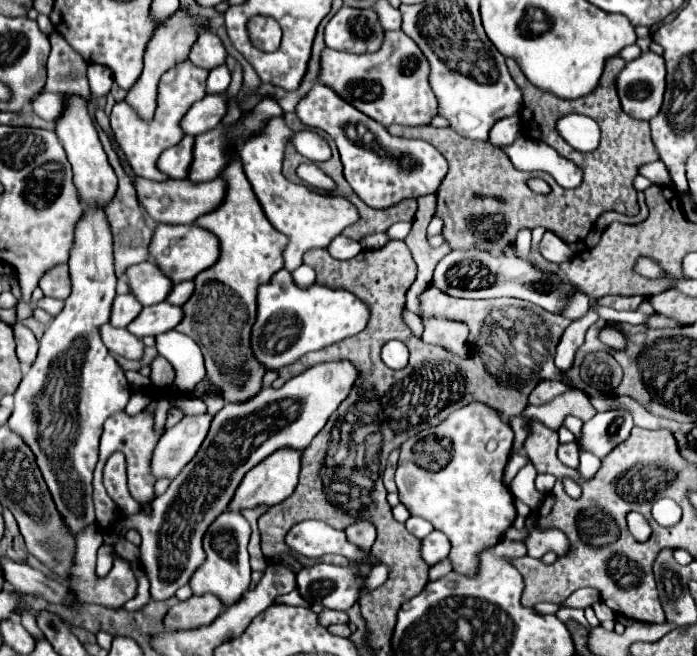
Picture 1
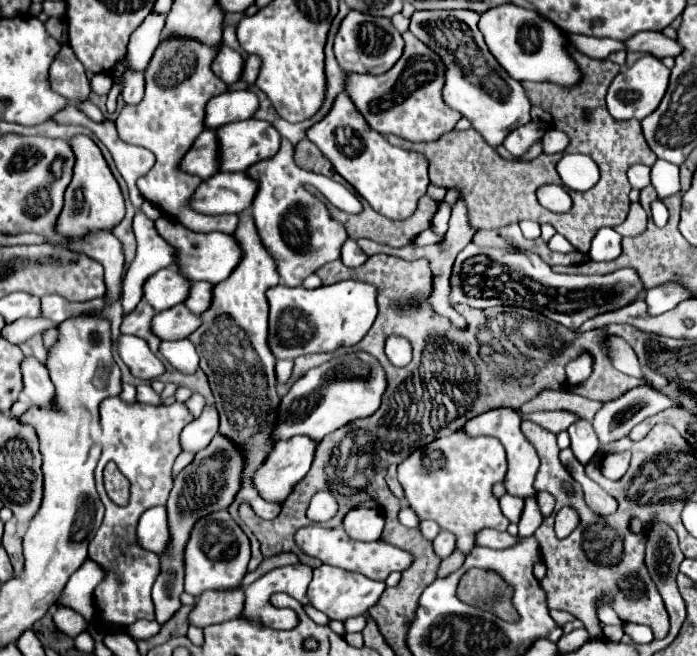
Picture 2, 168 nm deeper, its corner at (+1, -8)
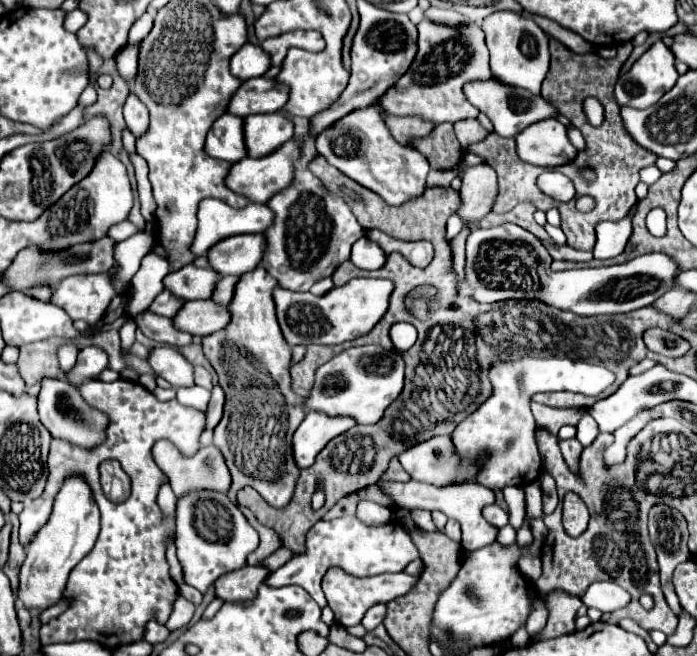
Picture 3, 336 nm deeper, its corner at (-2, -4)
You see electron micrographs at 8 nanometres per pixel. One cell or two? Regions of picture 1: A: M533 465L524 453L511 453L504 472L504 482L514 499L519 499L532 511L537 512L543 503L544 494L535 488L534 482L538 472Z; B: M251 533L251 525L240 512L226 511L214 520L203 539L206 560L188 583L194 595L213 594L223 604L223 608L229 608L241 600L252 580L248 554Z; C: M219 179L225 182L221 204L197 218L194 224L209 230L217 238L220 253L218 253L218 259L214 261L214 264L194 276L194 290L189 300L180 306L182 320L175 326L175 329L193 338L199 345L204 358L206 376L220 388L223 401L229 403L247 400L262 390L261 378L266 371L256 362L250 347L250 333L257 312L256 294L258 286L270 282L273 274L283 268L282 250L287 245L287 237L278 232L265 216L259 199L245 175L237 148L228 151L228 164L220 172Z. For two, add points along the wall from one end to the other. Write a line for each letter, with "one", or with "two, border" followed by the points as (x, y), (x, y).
A: two, border (528, 461), (517, 473), (507, 484)
B: one
C: one

